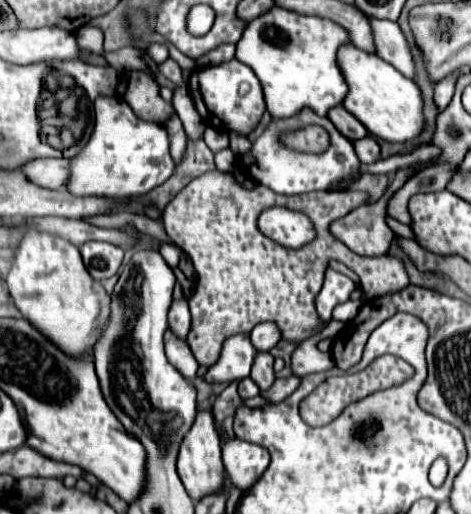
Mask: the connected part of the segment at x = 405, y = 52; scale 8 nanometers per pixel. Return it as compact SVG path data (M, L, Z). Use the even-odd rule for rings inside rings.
M371 19L371 31L375 31L375 53L411 79L415 73L413 57L399 25L385 19Z

